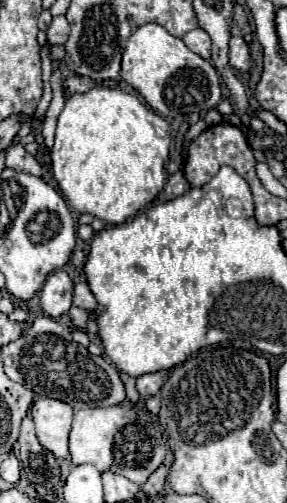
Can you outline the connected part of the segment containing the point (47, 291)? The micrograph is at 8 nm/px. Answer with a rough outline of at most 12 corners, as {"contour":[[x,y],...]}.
{"contour":[[64,270],[48,276],[42,310],[56,320],[70,310],[72,280]]}

